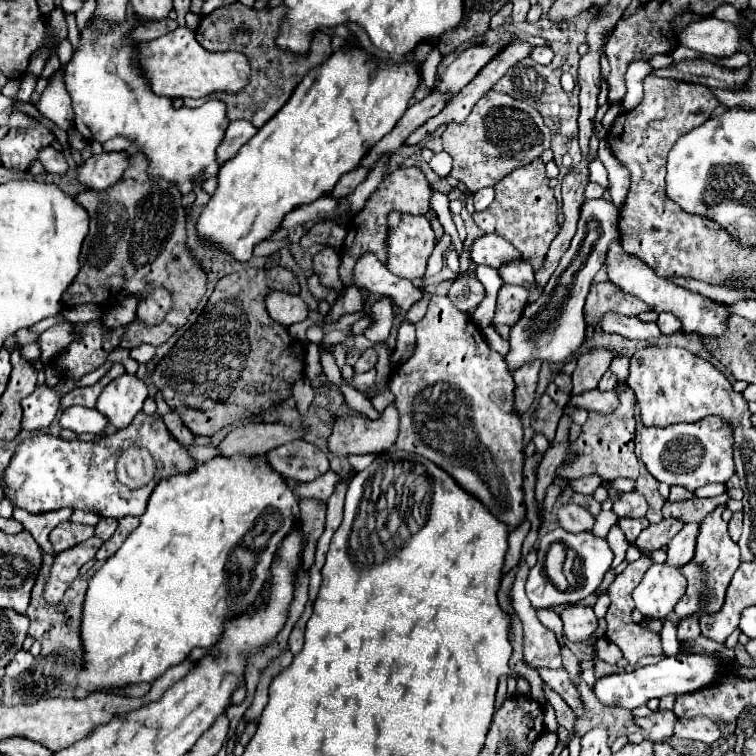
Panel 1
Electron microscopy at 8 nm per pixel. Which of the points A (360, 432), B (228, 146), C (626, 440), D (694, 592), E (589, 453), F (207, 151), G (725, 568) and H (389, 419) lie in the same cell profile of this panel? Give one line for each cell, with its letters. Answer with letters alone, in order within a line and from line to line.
A H
B
C E
D G
F

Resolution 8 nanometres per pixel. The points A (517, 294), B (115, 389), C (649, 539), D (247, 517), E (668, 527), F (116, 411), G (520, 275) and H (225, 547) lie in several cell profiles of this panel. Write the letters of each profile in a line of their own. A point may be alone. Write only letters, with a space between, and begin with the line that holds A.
A
B F
C E
D H
G

